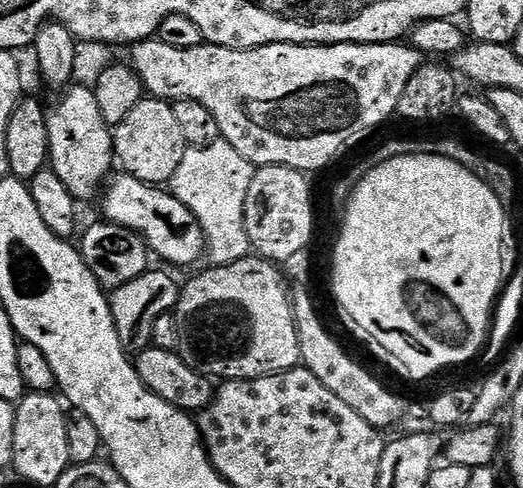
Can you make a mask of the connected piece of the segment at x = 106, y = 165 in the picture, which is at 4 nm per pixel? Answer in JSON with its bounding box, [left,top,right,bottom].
[48,85,115,199]

